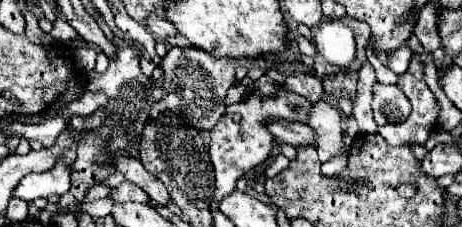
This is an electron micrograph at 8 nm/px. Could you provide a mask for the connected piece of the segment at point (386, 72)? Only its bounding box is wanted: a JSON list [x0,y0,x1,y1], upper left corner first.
[366,45,398,84]

